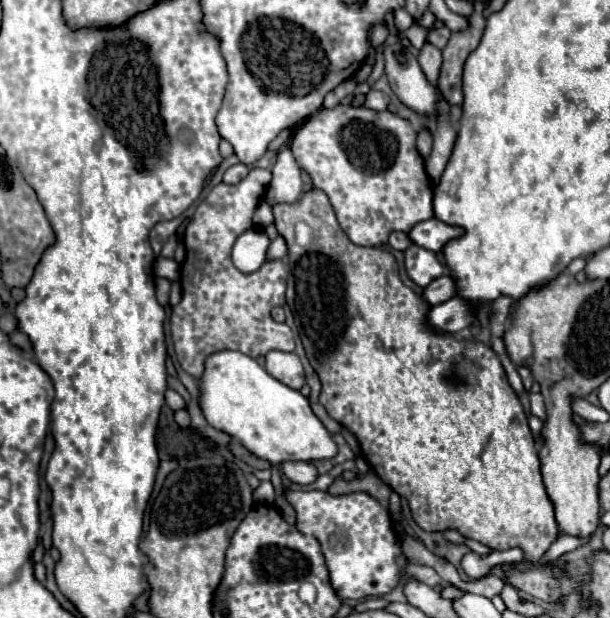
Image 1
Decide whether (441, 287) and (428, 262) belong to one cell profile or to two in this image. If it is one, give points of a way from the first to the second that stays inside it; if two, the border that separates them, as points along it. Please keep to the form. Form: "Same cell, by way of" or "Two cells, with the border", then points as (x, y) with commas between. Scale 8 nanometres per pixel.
Two cells, with the border (424, 288), (428, 286), (428, 284), (430, 284), (432, 280), (435, 280), (436, 278), (443, 276), (446, 272)

